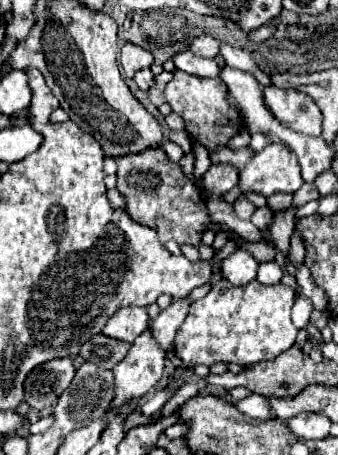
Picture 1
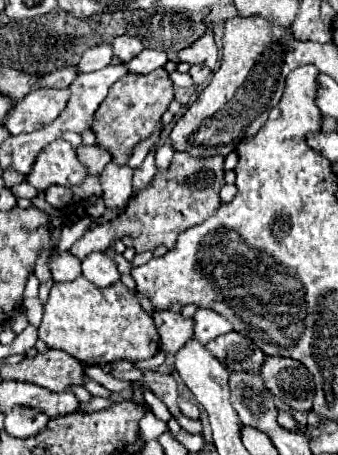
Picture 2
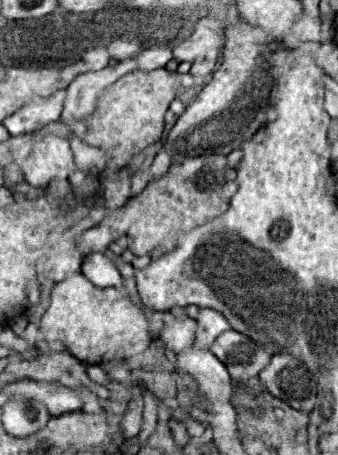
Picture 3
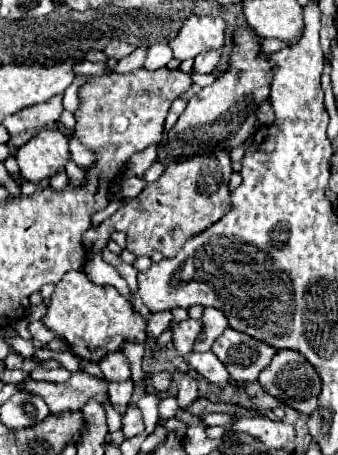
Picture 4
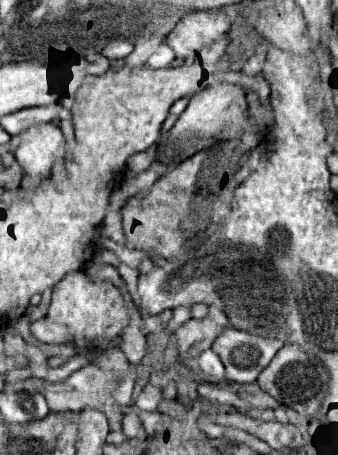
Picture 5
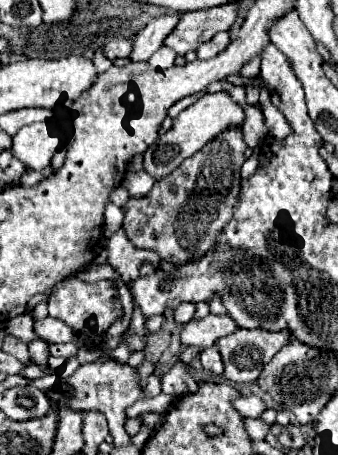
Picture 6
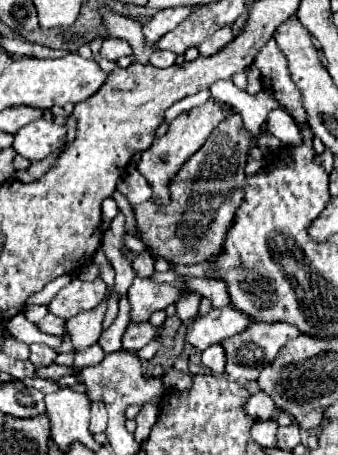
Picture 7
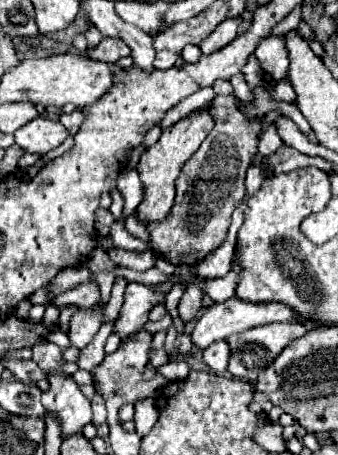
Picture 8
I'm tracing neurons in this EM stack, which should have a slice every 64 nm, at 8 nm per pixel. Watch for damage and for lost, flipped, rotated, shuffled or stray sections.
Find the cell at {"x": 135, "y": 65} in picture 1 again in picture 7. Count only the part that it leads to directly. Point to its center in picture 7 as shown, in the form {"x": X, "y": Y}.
{"x": 201, "y": 23}

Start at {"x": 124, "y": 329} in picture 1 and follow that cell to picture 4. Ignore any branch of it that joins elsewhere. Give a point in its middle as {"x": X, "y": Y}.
{"x": 214, "y": 322}

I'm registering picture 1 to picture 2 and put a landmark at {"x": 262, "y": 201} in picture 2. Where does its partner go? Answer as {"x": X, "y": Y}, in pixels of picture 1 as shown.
{"x": 75, "y": 201}

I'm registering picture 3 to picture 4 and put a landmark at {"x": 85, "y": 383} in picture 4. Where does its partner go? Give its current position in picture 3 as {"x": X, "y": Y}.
{"x": 85, "y": 383}

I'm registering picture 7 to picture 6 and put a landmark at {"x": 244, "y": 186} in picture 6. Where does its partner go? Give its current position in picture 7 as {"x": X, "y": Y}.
{"x": 244, "y": 186}

